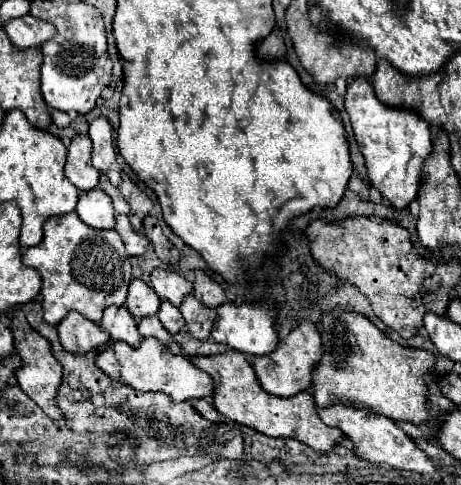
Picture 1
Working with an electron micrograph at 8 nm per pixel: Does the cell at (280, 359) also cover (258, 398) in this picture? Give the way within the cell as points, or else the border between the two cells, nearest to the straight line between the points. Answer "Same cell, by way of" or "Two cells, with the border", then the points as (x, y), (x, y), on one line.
Two cells, with the border (249, 358), (250, 365), (257, 375), (257, 380), (259, 380), (259, 384), (265, 392), (287, 399), (299, 392), (309, 390)

